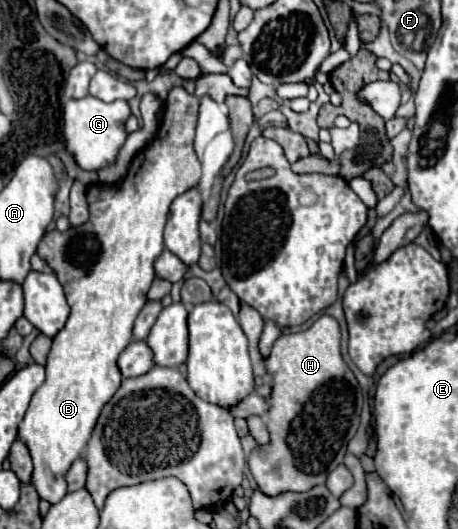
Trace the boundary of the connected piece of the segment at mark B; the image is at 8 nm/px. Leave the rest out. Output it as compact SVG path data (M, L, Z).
M181 87L171 89L165 101L165 111L157 137L149 147L145 147L141 153L135 155L129 173L121 181L121 185L89 187L87 191L91 211L89 221L83 227L69 229L65 233L51 231L43 237L43 241L37 247L37 253L47 261L47 265L53 269L59 283L63 285L67 303L71 307L65 327L53 337L53 345L45 363L47 379L33 393L25 419L19 427L19 437L29 447L35 467L31 483L35 485L39 497L47 499L49 503L57 503L65 497L67 487L63 475L71 467L71 463L81 457L93 431L93 423L101 413L101 407L113 397L113 393L121 385L121 373L117 371L117 357L131 343L133 321L147 303L145 293L149 291L155 279L153 261L163 251L163 227L169 213L169 205L177 195L199 185L201 163L193 151L197 109L199 109L197 97L189 95Z

